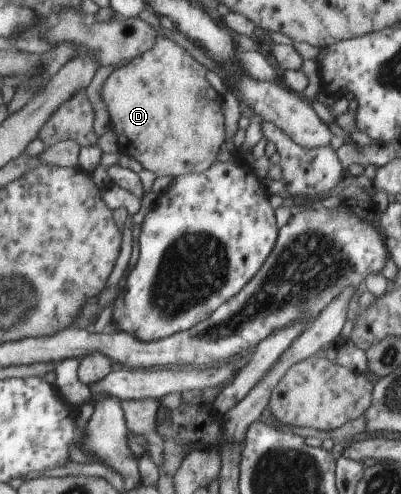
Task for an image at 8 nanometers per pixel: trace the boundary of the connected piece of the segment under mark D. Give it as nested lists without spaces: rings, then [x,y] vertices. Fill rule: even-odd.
[[[158,36],[150,51],[116,67],[104,81],[101,98],[107,107],[110,127],[122,144],[120,152],[133,156],[143,169],[156,177],[205,172],[225,138],[221,104],[205,72],[205,66],[185,50],[181,52],[171,46],[165,36]],[[185,102],[189,102],[185,114],[195,116],[195,134],[193,128],[187,128],[187,122],[193,126],[193,118],[183,118]]]

